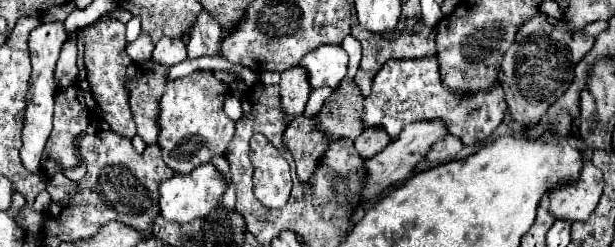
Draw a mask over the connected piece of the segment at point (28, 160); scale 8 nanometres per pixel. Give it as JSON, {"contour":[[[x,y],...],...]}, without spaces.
{"contour":[[[41,23],[29,33],[29,51],[33,57],[33,75],[29,81],[29,93],[27,93],[27,113],[25,113],[25,127],[23,127],[23,147],[21,147],[21,161],[25,169],[31,173],[39,171],[41,165],[41,153],[45,147],[45,141],[51,133],[51,117],[53,117],[53,99],[55,99],[55,81],[53,81],[53,69],[61,51],[61,45],[67,41],[67,31],[63,23]]]}

